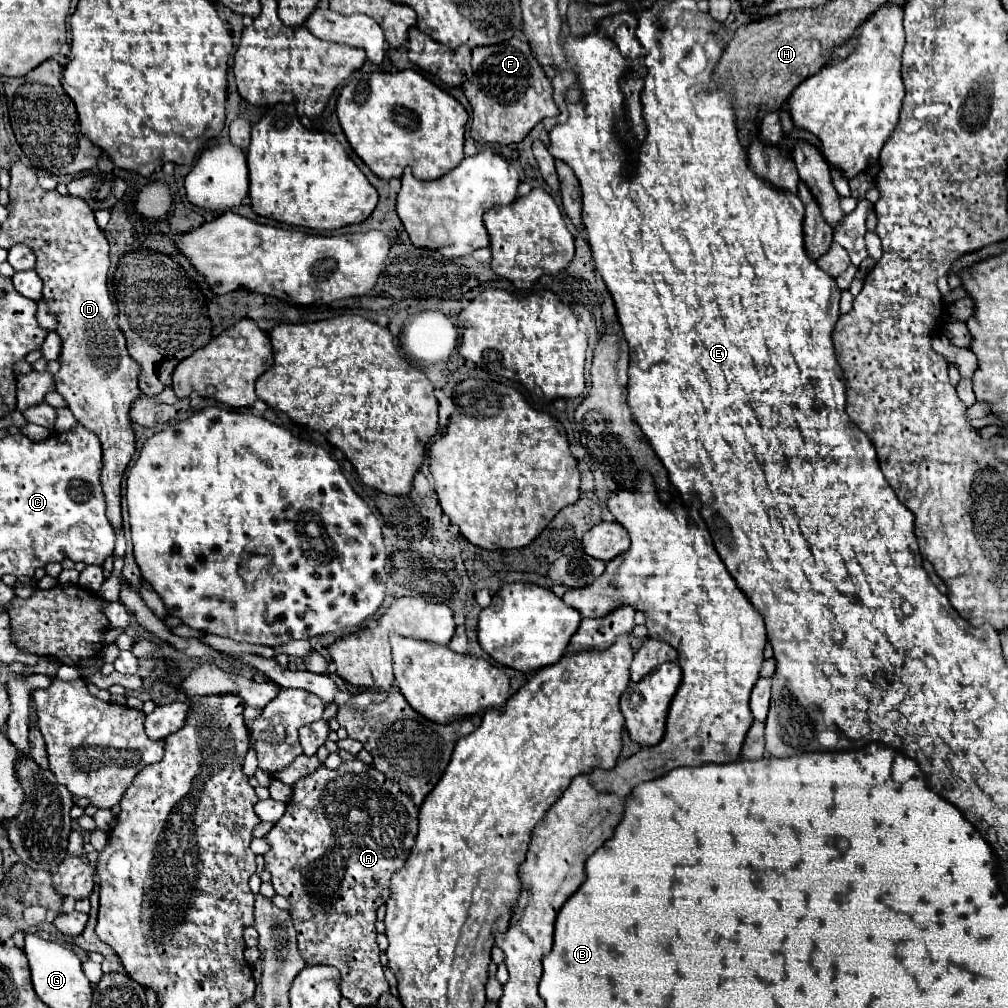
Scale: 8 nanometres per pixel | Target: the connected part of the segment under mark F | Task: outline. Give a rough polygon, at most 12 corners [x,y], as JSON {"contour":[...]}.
{"contour":[[529,44],[473,48],[471,138],[521,142],[557,116]]}

